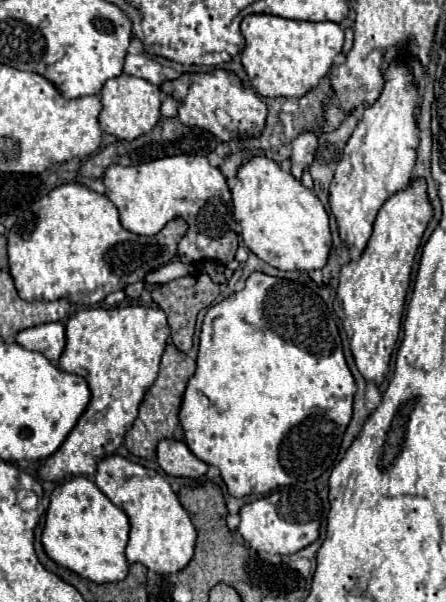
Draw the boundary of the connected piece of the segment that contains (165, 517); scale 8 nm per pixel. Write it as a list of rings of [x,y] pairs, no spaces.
[[[113,454],[99,460],[95,484],[113,504],[119,504],[129,516],[129,562],[139,562],[157,574],[173,574],[189,564],[195,550],[197,532],[191,524],[189,514],[171,490],[169,482],[159,472],[131,462],[119,454]]]

